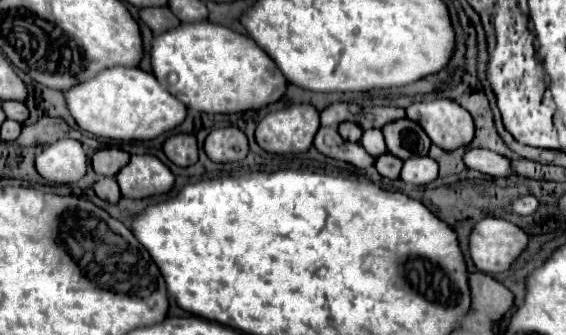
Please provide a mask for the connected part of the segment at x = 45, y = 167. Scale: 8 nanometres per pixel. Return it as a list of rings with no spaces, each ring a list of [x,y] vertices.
[[[60,139],[36,157],[38,173],[52,183],[76,183],[86,175],[86,153],[76,139]]]

